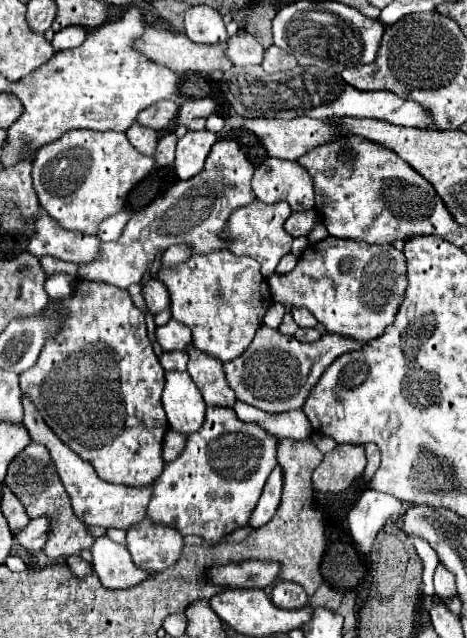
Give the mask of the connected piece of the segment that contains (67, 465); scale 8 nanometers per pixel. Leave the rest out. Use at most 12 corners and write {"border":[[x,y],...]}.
{"border":[[22,394],[24,426],[44,444],[88,526],[128,530],[150,486],[108,484],[46,426]]}

